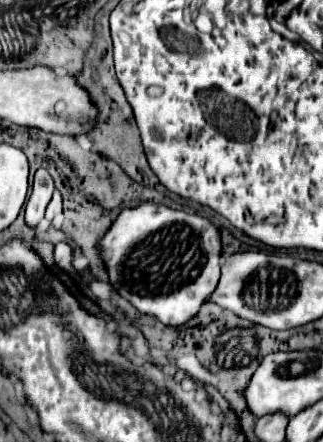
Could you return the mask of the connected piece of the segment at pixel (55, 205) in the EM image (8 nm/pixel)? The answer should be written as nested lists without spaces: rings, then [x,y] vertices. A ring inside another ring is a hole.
[[[54,191],[54,197],[52,197],[52,201],[50,201],[50,205],[48,205],[48,211],[46,211],[46,219],[48,219],[48,221],[54,221],[54,219],[60,217],[60,213],[62,213],[60,193]]]

